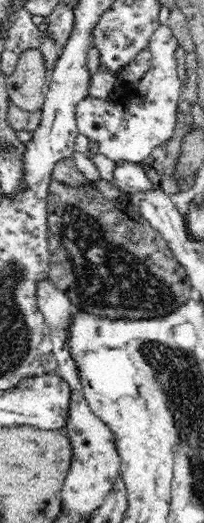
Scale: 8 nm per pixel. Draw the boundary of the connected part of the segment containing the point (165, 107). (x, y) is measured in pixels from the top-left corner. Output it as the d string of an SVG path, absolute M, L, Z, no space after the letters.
M160 25L150 38L148 47L153 56L151 67L136 82L136 86L124 86L121 104L118 103L118 96L114 94L106 99L88 95L76 105L79 133L95 142L97 152L115 163L124 160L142 163L156 146L164 144L174 132L178 102L182 93L182 83L174 59L178 43L172 30L167 25Z

